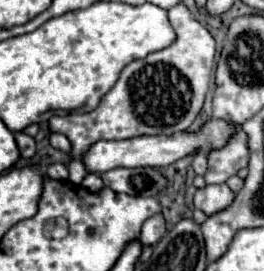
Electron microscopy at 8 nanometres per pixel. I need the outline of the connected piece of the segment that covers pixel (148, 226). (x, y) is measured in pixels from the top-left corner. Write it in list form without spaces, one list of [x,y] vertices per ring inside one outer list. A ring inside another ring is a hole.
[[[162,214],[152,216],[150,220],[144,222],[142,226],[142,234],[140,234],[140,244],[142,246],[156,246],[158,240],[166,234],[166,222]]]

